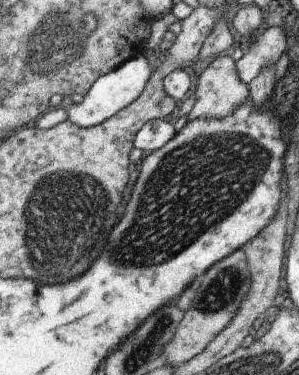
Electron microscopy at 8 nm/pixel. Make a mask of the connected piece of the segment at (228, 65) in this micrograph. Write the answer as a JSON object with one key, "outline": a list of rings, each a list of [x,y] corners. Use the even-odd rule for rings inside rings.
{"outline":[[[226,54],[213,58],[200,73],[195,87],[196,99],[190,108],[188,119],[204,117],[220,118],[232,112],[248,98],[248,89],[236,74],[235,61]]]}

